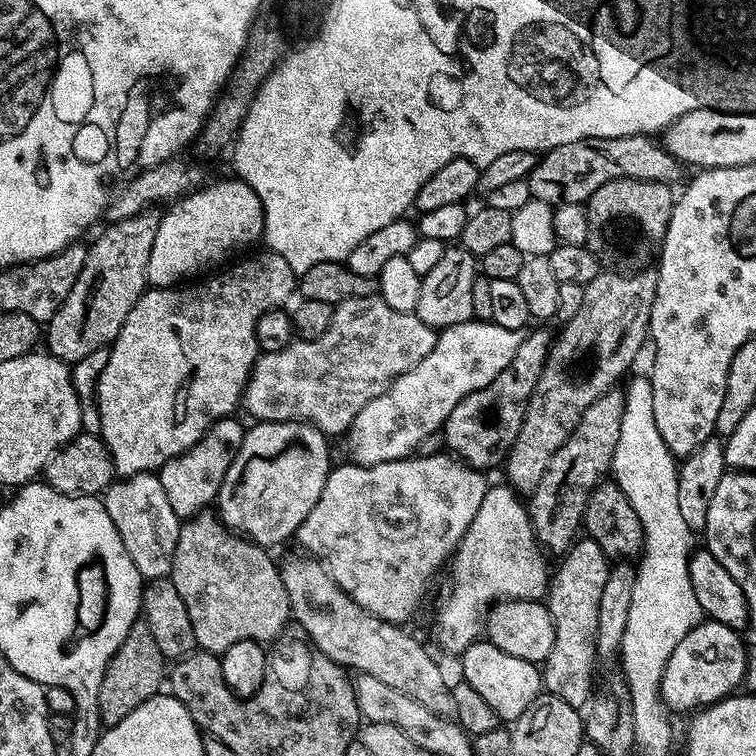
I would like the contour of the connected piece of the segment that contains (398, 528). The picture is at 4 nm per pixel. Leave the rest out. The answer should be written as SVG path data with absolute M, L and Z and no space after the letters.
M413 454L402 460L391 460L382 462L374 466L363 468L361 464L345 462L337 463L326 478L326 486L322 486L322 494L318 497L318 502L314 502L314 510L306 514L306 522L296 531L295 543L300 543L305 553L309 557L321 561L328 573L334 578L334 582L340 589L348 593L348 596L355 604L362 606L371 616L382 618L391 624L401 626L407 625L408 619L416 612L416 607L420 604L420 599L424 596L424 591L428 588L428 583L436 576L436 571L440 567L447 565L455 553L456 548L462 542L470 522L474 522L474 514L478 514L478 506L482 506L482 498L486 498L490 481L487 480L485 473L479 468L472 468L462 460L457 460L451 454L439 454L434 456L421 456Z

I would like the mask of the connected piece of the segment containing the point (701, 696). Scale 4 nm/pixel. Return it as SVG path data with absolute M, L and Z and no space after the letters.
M705 619L682 642L678 642L666 670L662 674L660 696L673 713L688 712L707 708L737 691L744 684L748 669L749 645L744 645L745 637L722 622Z

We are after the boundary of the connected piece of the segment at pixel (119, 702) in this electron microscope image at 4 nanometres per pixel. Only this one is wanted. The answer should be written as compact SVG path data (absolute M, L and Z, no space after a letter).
M137 622L126 634L122 646L118 646L114 658L110 658L102 674L102 686L96 689L101 725L111 726L126 720L132 710L138 710L142 702L146 702L161 691L160 683L163 680L165 683L166 661L162 650L158 650L154 634L150 634L150 626Z

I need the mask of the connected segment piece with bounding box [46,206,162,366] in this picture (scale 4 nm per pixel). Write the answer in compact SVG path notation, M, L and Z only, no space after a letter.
M153 206L146 212L109 223L109 228L93 244L87 245L86 262L82 266L82 274L78 274L78 282L74 282L74 290L66 294L66 302L62 302L62 306L58 306L56 313L46 322L46 350L50 355L57 356L71 366L86 358L86 354L94 354L94 350L108 348L116 339L130 310L134 310L138 298L149 287L150 250L154 250L154 238L158 234L161 215L161 209Z

